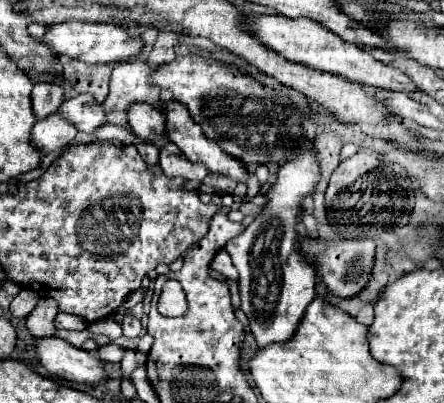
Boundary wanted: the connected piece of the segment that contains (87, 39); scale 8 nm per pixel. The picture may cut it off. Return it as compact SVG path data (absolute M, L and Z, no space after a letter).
M67 21L61 25L53 25L47 31L47 43L57 51L65 53L71 59L83 63L113 63L113 61L129 61L139 53L143 41L139 37L129 37L123 27L111 23L85 23L85 21Z

